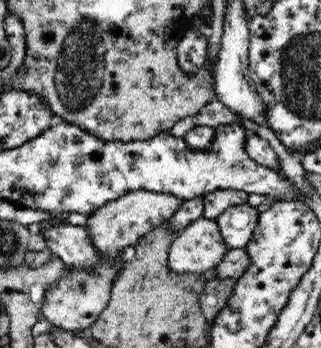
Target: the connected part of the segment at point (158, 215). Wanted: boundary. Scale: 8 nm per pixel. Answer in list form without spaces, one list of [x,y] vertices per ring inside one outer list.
[[[129,191],[125,196],[107,202],[91,213],[85,229],[92,246],[99,251],[99,264],[95,264],[95,268],[91,269],[64,269],[63,276],[59,276],[59,280],[47,288],[44,297],[42,314],[47,321],[55,327],[71,332],[89,331],[109,304],[112,286],[120,270],[120,252],[125,248],[130,250],[143,236],[151,232],[151,229],[169,221],[183,201],[167,193]]]

